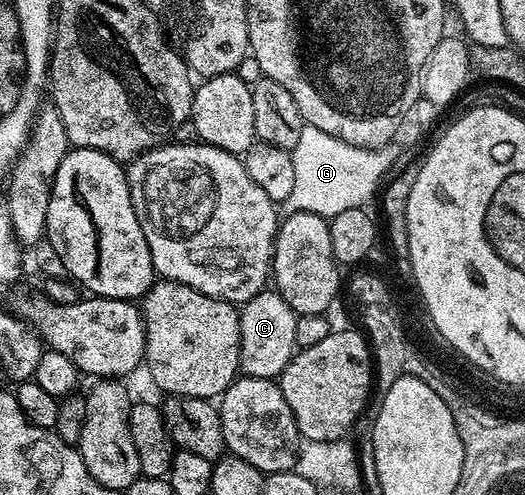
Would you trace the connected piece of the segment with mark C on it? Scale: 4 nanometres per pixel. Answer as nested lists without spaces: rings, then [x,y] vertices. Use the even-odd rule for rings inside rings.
[[[265,287],[240,308],[240,365],[248,376],[280,378],[287,363],[298,352],[295,323],[299,314],[292,309],[276,288]]]

